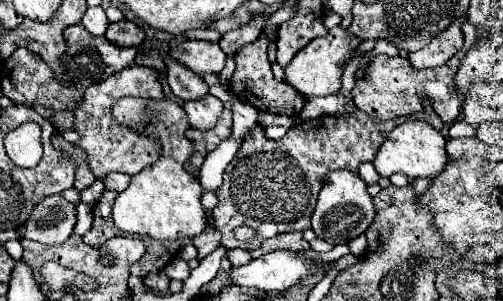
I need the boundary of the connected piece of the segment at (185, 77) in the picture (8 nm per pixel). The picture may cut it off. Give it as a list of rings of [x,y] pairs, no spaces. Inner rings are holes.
[[[161,54],[161,58],[167,64],[167,82],[177,98],[183,98],[187,102],[207,96],[209,86],[203,82],[201,76],[187,72],[187,68],[179,68],[179,64],[171,64],[171,60],[167,60],[167,54]]]

